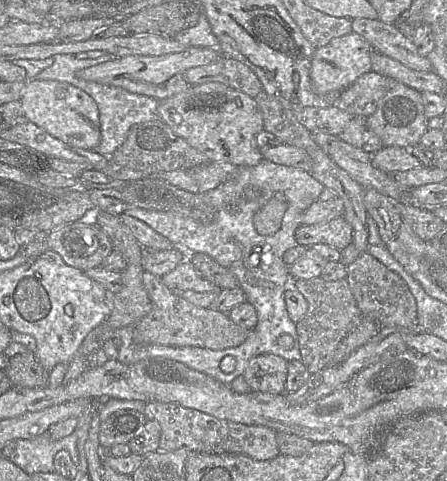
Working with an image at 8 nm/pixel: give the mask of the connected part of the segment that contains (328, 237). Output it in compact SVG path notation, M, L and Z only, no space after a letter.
M340 216L319 224L300 225L295 231L295 239L307 248L326 244L341 251L353 242L353 229L344 216Z

